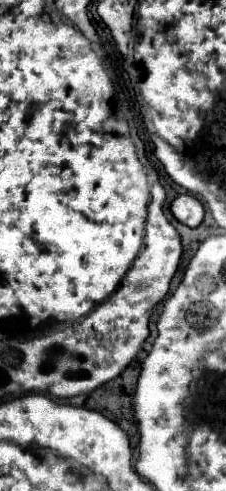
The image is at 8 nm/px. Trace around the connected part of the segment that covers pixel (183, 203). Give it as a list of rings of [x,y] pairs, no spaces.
[[[191,194],[177,196],[171,202],[171,212],[181,224],[185,224],[189,228],[197,228],[201,224],[201,220],[203,220],[203,214],[205,214],[201,202]]]

